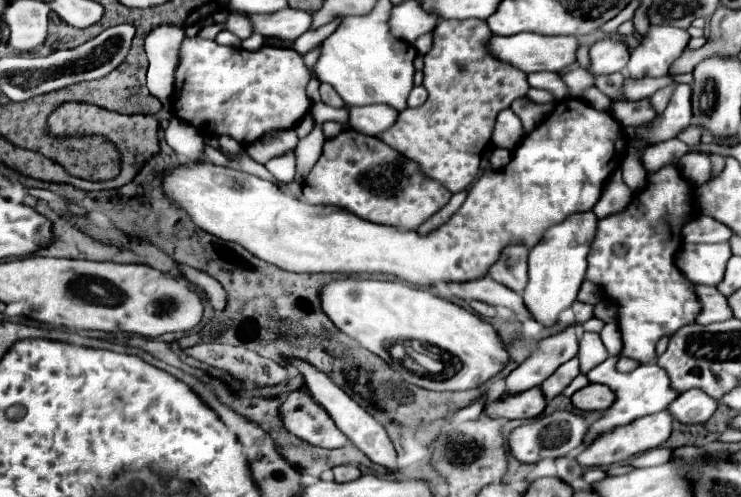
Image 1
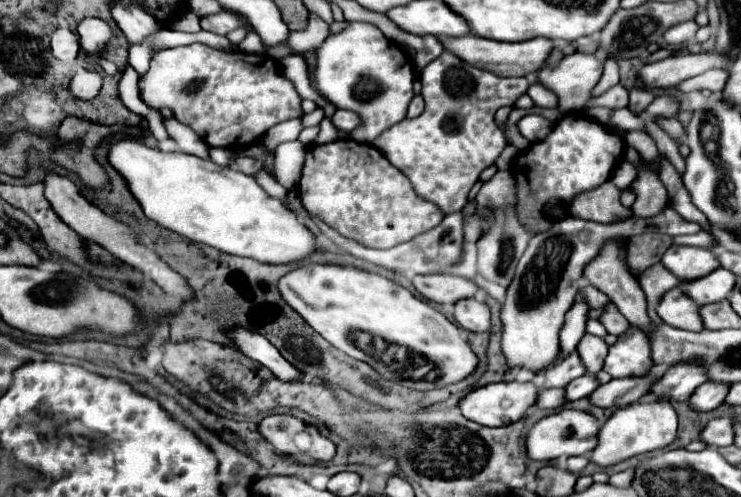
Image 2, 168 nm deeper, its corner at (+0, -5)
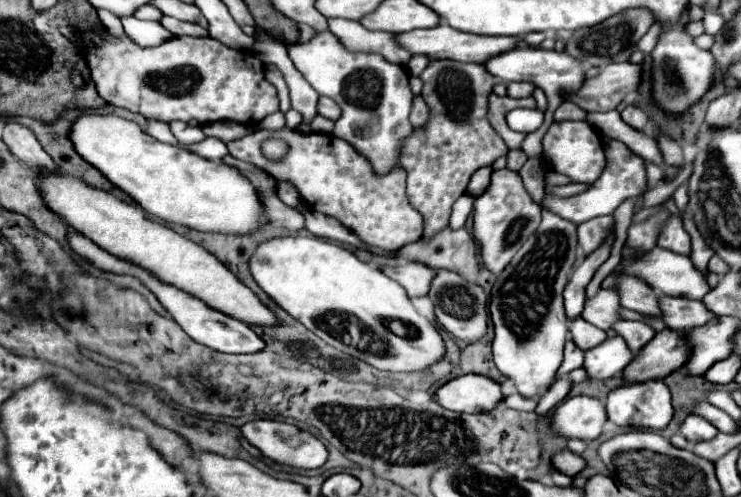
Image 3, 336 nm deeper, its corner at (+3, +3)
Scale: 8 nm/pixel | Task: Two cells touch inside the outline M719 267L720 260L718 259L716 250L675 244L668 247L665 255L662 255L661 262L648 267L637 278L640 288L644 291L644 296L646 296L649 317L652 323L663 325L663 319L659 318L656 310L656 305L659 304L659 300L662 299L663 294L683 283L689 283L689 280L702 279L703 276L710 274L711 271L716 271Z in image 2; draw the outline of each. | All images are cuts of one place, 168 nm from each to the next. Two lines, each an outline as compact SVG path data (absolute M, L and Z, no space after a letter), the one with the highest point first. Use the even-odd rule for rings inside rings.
M672 244L661 258L662 265L678 278L680 285L702 279L720 267L716 250Z
M662 262L645 269L645 271L638 276L637 280L640 284L640 288L644 291L644 296L646 296L649 317L652 323L663 325L663 319L659 318L656 305L659 304L659 300L662 299L663 294L679 286L680 281L662 265Z

